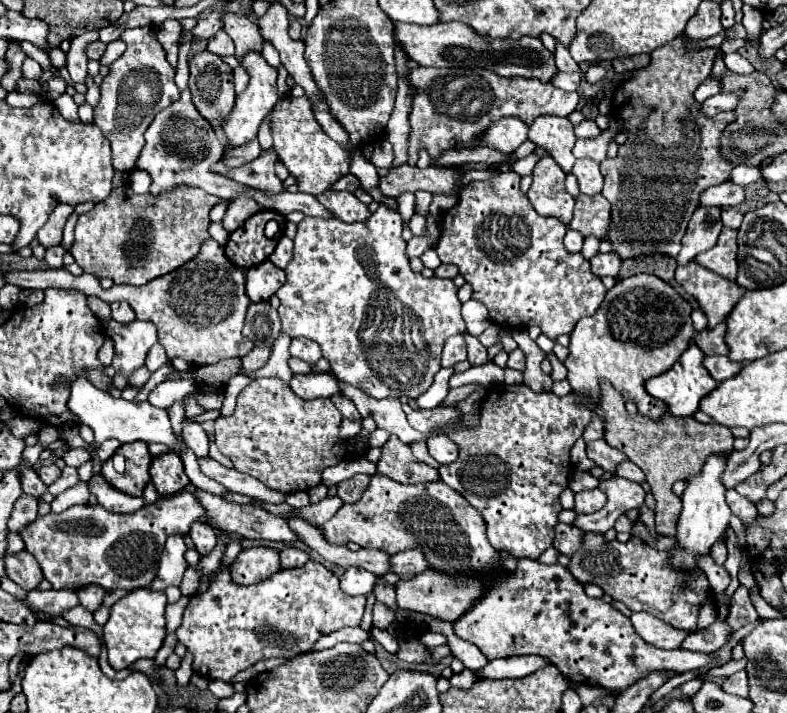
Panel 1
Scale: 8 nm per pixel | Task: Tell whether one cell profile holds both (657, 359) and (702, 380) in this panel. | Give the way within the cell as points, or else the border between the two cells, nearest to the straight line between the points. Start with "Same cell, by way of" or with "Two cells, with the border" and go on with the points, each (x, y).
Two cells, with the border (670, 414), (667, 404), (652, 397), (646, 391), (645, 384), (648, 379), (666, 373), (690, 346), (690, 343), (693, 342)

